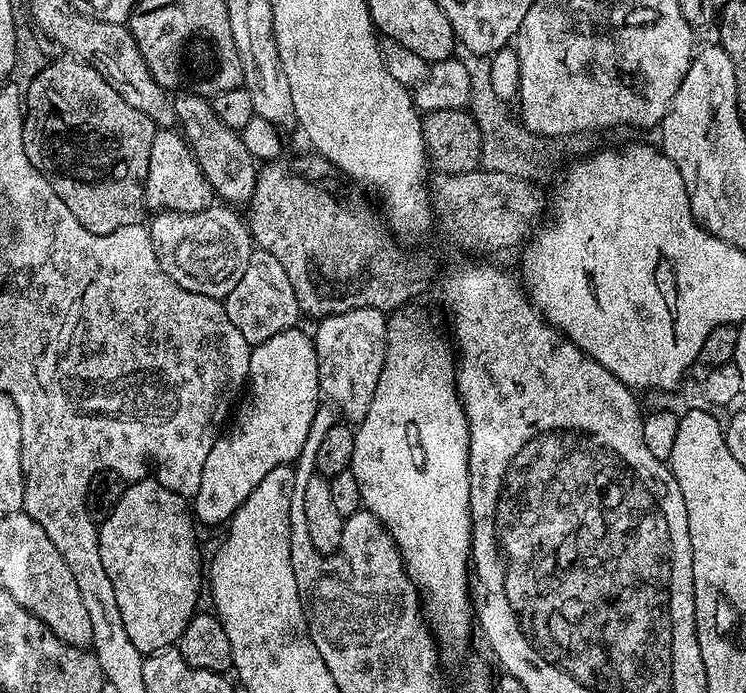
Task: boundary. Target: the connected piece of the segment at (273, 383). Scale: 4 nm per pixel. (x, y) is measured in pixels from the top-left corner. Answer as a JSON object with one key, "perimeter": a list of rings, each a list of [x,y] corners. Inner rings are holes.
{"perimeter":[[[300,326],[287,328],[282,330],[282,334],[274,334],[274,338],[266,338],[266,342],[253,347],[247,382],[250,392],[252,388],[252,397],[248,404],[239,405],[240,413],[238,408],[231,417],[230,427],[214,442],[206,458],[206,466],[202,466],[202,482],[194,498],[194,516],[201,525],[227,525],[232,515],[242,506],[242,502],[250,498],[254,486],[258,486],[258,482],[262,482],[262,478],[266,478],[270,470],[283,464],[295,465],[296,459],[305,455],[306,434],[310,434],[310,422],[314,422],[314,414],[322,403],[322,393],[318,382],[316,346],[313,337],[309,333],[307,336],[302,329]]]}

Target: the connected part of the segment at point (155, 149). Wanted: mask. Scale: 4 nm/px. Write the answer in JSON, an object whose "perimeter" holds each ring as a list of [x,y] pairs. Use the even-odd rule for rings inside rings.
{"perimeter":[[[160,128],[154,134],[154,146],[150,146],[150,170],[146,174],[144,203],[149,209],[166,212],[201,212],[213,207],[214,193],[206,174],[192,156],[188,141],[179,131]]]}

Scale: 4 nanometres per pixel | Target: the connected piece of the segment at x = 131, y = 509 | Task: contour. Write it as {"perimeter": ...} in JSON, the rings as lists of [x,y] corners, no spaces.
{"perimeter":[[[151,478],[146,480],[137,480],[129,483],[125,487],[122,498],[118,498],[118,502],[107,509],[104,521],[99,521],[98,535],[98,554],[102,558],[102,567],[106,569],[106,578],[110,578],[110,586],[114,586],[114,598],[118,598],[118,614],[122,618],[122,626],[126,626],[126,635],[129,636],[130,642],[134,642],[134,646],[141,654],[151,654],[160,652],[163,648],[171,648],[179,641],[182,630],[186,630],[186,626],[190,622],[190,618],[196,615],[196,603],[198,602],[198,590],[202,583],[202,568],[200,572],[200,548],[196,545],[196,528],[193,513],[190,511],[190,504],[185,497],[174,494],[174,490],[166,490],[166,486],[162,486],[156,480]]]}

